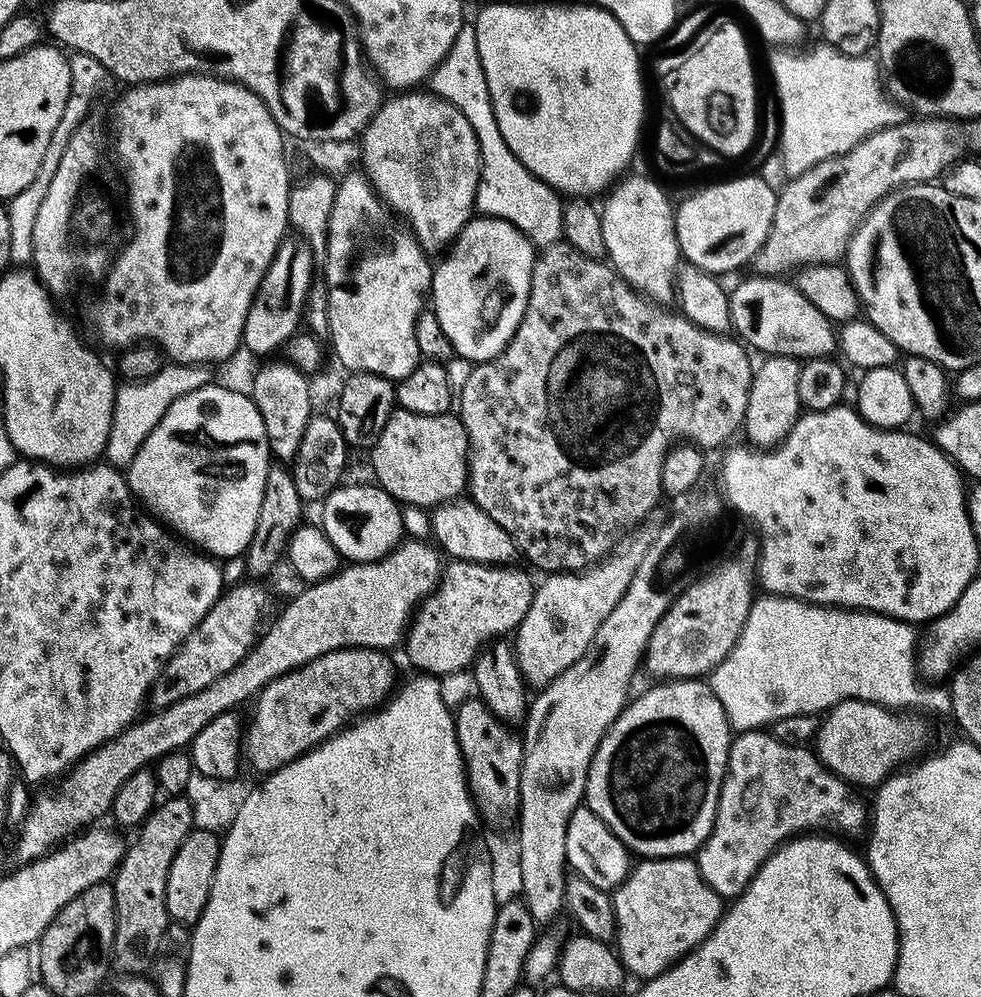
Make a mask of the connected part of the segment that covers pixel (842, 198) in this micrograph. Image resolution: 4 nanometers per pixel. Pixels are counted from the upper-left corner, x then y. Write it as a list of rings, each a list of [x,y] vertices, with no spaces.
[[[904,118],[899,124],[879,128],[846,154],[818,162],[801,176],[791,177],[779,189],[774,218],[768,228],[768,236],[764,239],[764,247],[754,257],[755,271],[761,276],[783,277],[788,274],[784,272],[791,273],[810,264],[837,263],[845,255],[846,245],[860,221],[887,192],[903,188],[906,184],[939,181],[944,173],[965,155],[964,144],[956,137],[956,128],[952,125],[955,123],[944,118],[911,119]]]

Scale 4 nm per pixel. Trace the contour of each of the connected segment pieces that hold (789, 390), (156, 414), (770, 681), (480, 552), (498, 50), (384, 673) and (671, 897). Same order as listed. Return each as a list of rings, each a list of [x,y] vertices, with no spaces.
[[[770,356],[761,359],[755,365],[752,373],[752,385],[746,402],[746,414],[742,425],[743,435],[748,435],[747,443],[760,450],[771,450],[780,444],[790,434],[790,430],[796,424],[796,419],[802,415],[800,399],[798,398],[798,374],[801,361],[794,356]]]
[[[172,362],[161,368],[158,374],[154,374],[148,380],[143,380],[137,384],[121,383],[116,390],[116,405],[112,411],[112,425],[110,426],[108,447],[106,449],[107,463],[111,464],[114,468],[121,470],[127,469],[131,460],[138,454],[143,440],[158,426],[159,420],[166,414],[167,408],[170,407],[176,399],[182,398],[184,394],[190,394],[192,390],[198,390],[204,384],[209,383],[210,376],[208,376],[208,372],[209,369],[204,366]]]
[[[771,594],[761,595],[761,600],[757,599],[755,603],[753,603],[752,609],[750,610],[750,614],[746,618],[746,622],[744,623],[744,629],[742,630],[742,634],[738,638],[738,642],[733,648],[730,650],[730,654],[714,669],[710,674],[710,687],[712,689],[712,693],[718,698],[718,702],[722,702],[722,710],[726,714],[726,718],[728,719],[729,725],[733,729],[736,730],[760,730],[765,726],[772,725],[775,720],[781,720],[782,718],[790,718],[790,714],[802,714],[806,711],[806,705],[804,705],[804,696],[834,696],[833,698],[845,698],[852,697],[858,700],[868,700],[870,703],[880,704],[884,708],[889,708],[893,710],[922,710],[918,708],[925,708],[928,712],[940,712],[949,707],[950,704],[950,692],[947,687],[944,686],[924,686],[928,688],[920,688],[921,681],[918,679],[918,647],[916,648],[916,632],[911,623],[895,620],[892,616],[881,616],[879,612],[866,612],[863,610],[849,610],[847,608],[841,608],[839,606],[825,606],[822,604],[808,604],[805,600],[796,600],[792,596],[773,596]]]
[[[457,498],[447,504],[437,504],[431,509],[431,535],[435,543],[445,553],[449,552],[452,560],[473,560],[475,564],[491,564],[493,566],[508,566],[517,559],[516,543],[477,505],[468,498]]]
[[[488,4],[474,21],[478,54],[486,86],[490,90],[494,118],[498,122],[498,129],[502,130],[502,137],[506,138],[506,146],[510,146],[510,150],[518,158],[518,162],[526,166],[526,170],[546,182],[557,194],[568,198],[596,198],[596,195],[599,197],[607,193],[629,171],[628,163],[631,162],[632,155],[637,155],[638,152],[635,135],[640,120],[641,95],[636,69],[642,65],[642,59],[636,53],[639,52],[637,45],[633,44],[624,27],[605,8],[588,4]]]
[[[340,648],[304,663],[301,667],[288,671],[272,679],[262,691],[257,693],[252,707],[254,710],[242,732],[242,756],[254,771],[259,774],[277,772],[282,766],[294,762],[305,752],[316,748],[324,740],[336,735],[348,723],[363,712],[381,705],[393,691],[394,666],[381,649]]]
[[[683,856],[644,858],[631,869],[624,881],[611,893],[616,915],[614,947],[624,964],[625,973],[641,976],[641,981],[653,980],[667,968],[679,962],[701,944],[714,930],[726,911],[725,901],[702,878],[695,859]]]

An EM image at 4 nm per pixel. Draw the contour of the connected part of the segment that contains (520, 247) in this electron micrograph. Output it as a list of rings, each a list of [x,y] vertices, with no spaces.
[[[477,215],[468,221],[447,249],[441,264],[432,273],[430,308],[435,312],[446,338],[450,338],[453,353],[471,362],[489,360],[497,356],[514,338],[518,326],[524,321],[530,298],[530,278],[538,252],[531,240],[525,238],[510,222],[497,217]]]

